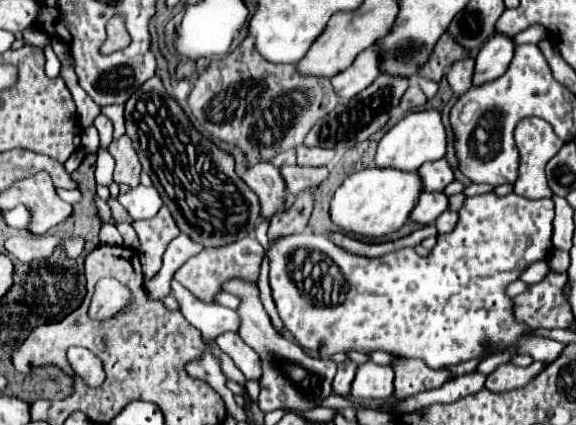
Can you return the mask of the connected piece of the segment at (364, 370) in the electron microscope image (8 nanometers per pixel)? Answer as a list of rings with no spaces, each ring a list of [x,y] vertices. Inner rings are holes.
[[[366,362],[358,366],[356,378],[352,382],[352,396],[366,398],[366,396],[392,396],[394,394],[394,368],[392,366],[378,366],[374,362]]]

